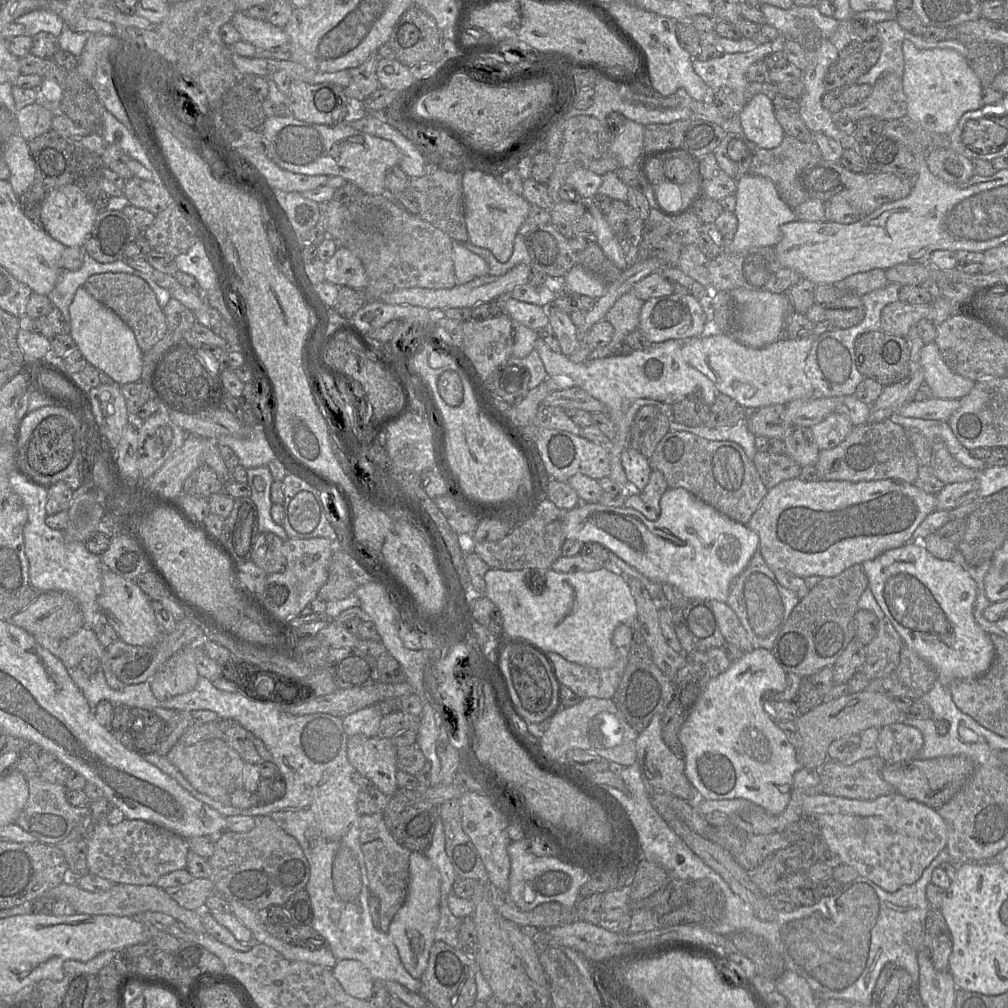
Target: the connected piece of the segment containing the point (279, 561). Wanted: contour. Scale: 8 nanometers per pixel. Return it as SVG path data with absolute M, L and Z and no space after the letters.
M260 533L252 550L251 561L267 574L283 571L286 566L283 543L284 540L274 533Z

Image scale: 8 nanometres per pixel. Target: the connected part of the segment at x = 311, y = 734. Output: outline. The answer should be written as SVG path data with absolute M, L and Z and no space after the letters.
M101 666L93 675L87 675L80 667L69 669L69 673L92 709L101 700L107 700L113 705L123 704L129 708L139 707L149 711L156 707L187 712L211 710L219 719L232 719L261 739L272 755L272 762L285 779L286 791L283 797L272 803L249 809L234 807L199 792L166 756L157 752L143 756L174 778L196 799L223 816L269 816L293 836L301 846L310 868L309 880L305 886L313 911L310 926L326 939L327 947L335 958L359 960L374 980L396 981L409 991L419 992L420 979L412 977L405 969L388 933L380 931L373 924L367 870L359 840L361 814L357 799L361 789L352 779L355 768L347 758L348 735L343 729L342 718L327 713L295 716L285 712L280 702L263 700L246 691L226 692L201 676L191 691L167 701L159 701L151 690L150 682L129 684L122 689L111 688Z

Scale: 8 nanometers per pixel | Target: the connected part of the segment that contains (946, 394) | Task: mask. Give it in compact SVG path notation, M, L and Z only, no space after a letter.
M935 342L924 344L920 363L924 381L936 398L960 400L970 393L975 384L975 381L955 373L947 366Z

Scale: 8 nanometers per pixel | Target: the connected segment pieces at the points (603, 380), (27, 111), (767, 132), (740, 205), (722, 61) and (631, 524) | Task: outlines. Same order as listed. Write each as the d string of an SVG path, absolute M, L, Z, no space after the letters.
M538 337L535 349L538 351L548 376L566 376L574 385L588 392L607 407L607 415L615 425L616 433L607 445L610 464L609 476L622 488L628 488L629 495L639 495L640 491L631 484L621 464L621 454L628 449L628 433L634 425L637 411L645 405L667 408L686 395L695 394L711 406L719 394L714 383L703 373L689 365L682 356L684 340L671 339L653 344L646 350L633 350L627 355L612 355L604 358L574 363L568 356L552 351Z
M35 102L16 112L19 134L27 141L52 128L54 113Z
M757 93L748 99L738 118L744 135L759 148L775 148L785 136L775 117L770 93Z
M746 173L736 181L736 204L733 213L737 218L737 230L729 242L729 252L739 253L750 248L772 246L778 243L781 237L781 226L796 219L795 213L780 197L775 185L768 178Z
M779 35L773 41L758 45L748 52L723 53L720 57L707 61L693 59L692 66L711 90L717 91L722 87L728 87L744 92L748 85L748 68L753 63L763 60L768 54L783 51L786 41L785 36Z
M668 488L660 499L658 519L649 520L628 507L581 502L563 520L566 539L596 542L651 581L676 587L687 599L726 602L733 580L759 549L759 536L747 524L721 514L684 488Z

